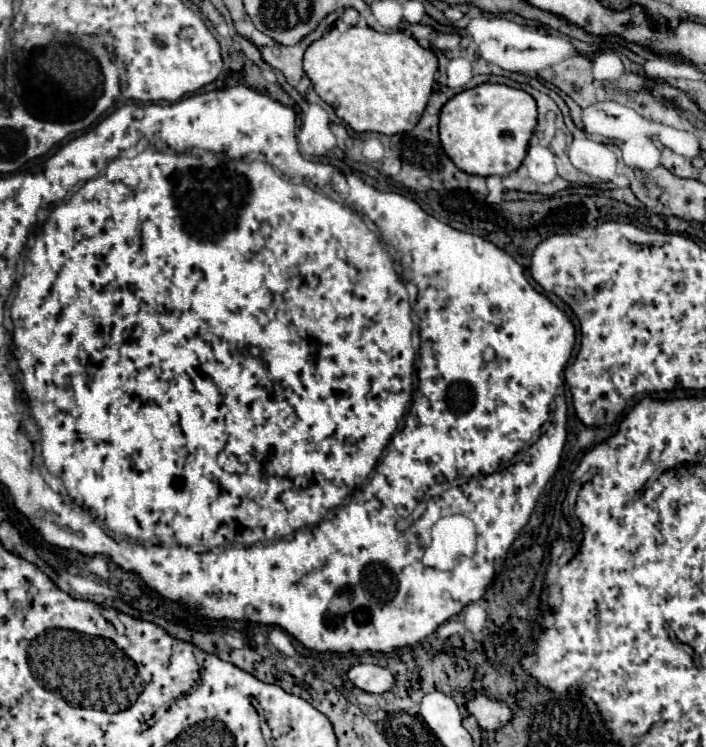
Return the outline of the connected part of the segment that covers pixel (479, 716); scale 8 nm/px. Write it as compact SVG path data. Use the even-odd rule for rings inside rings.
M474 692L474 696L468 700L466 708L474 716L474 720L480 724L480 728L484 728L484 730L498 730L512 716L510 708L504 702L498 702L482 692Z

